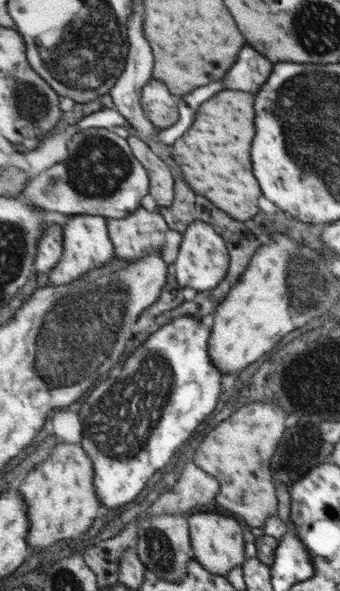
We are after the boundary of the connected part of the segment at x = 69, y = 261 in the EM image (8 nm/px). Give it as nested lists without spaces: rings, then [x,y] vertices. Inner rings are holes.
[[[67,215],[66,222],[61,225],[62,233],[62,254],[58,262],[49,270],[48,278],[54,286],[58,284],[70,284],[84,276],[90,269],[109,264],[113,260],[112,244],[106,234],[104,217],[90,215]],[[76,278],[76,280],[74,280]]]

